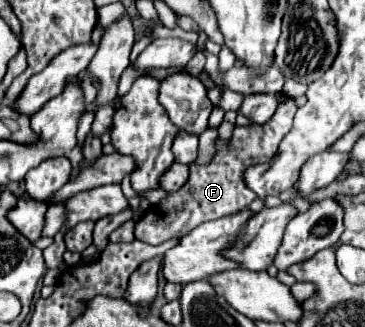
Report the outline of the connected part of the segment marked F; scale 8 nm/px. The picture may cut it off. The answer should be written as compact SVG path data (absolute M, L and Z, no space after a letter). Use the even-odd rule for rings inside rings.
M284 95L282 103L278 105L276 113L272 115L272 119L266 125L234 127L230 141L216 139L216 153L214 153L212 161L206 165L190 163L190 177L188 177L186 185L174 193L168 193L164 201L160 201L158 205L154 205L142 213L142 217L136 223L136 239L150 243L150 245L160 245L168 239L184 237L194 227L198 227L206 221L228 217L228 215L234 215L234 213L240 213L242 209L246 209L256 199L256 193L246 187L246 183L242 181L242 173L248 167L266 163L274 157L280 141L292 127L292 119L294 119L296 111L298 111L298 107L296 107L294 99Z

